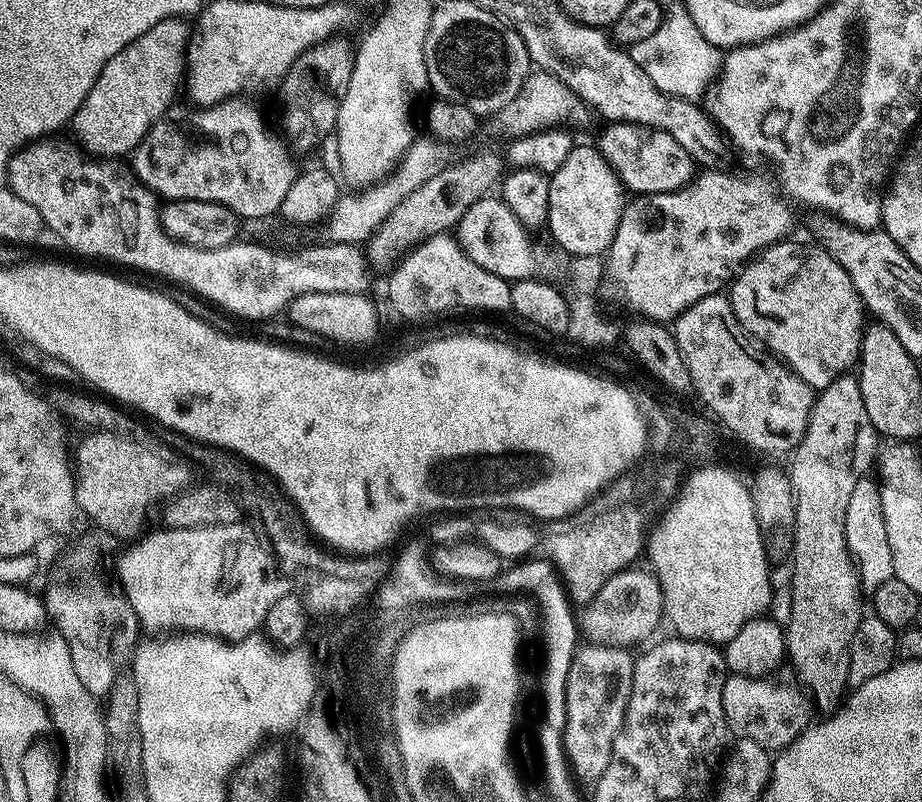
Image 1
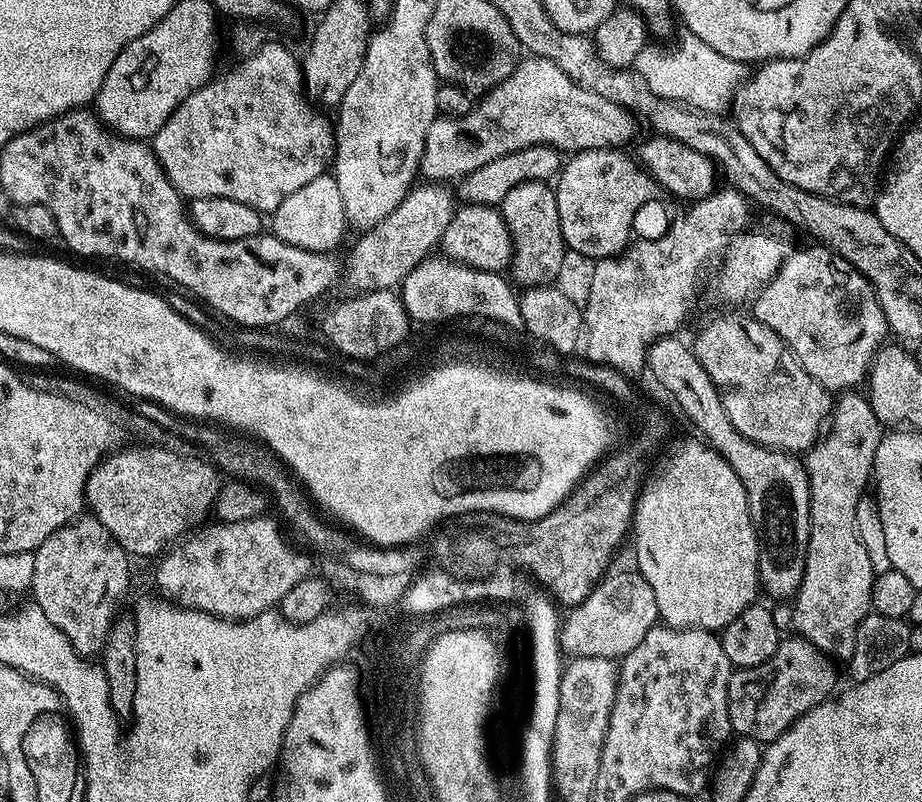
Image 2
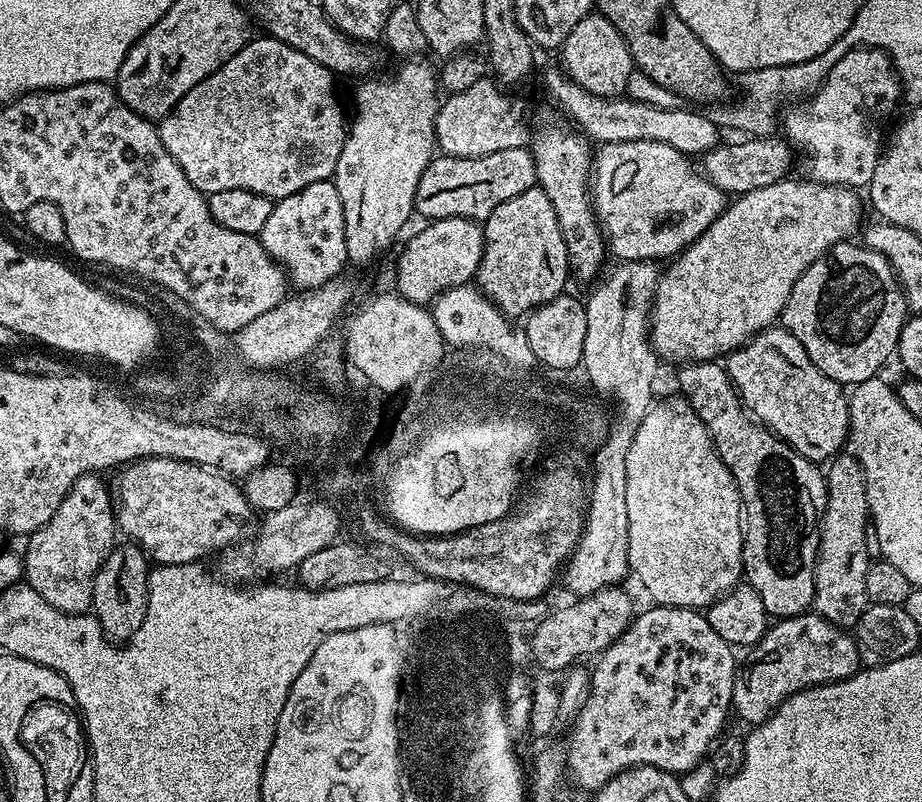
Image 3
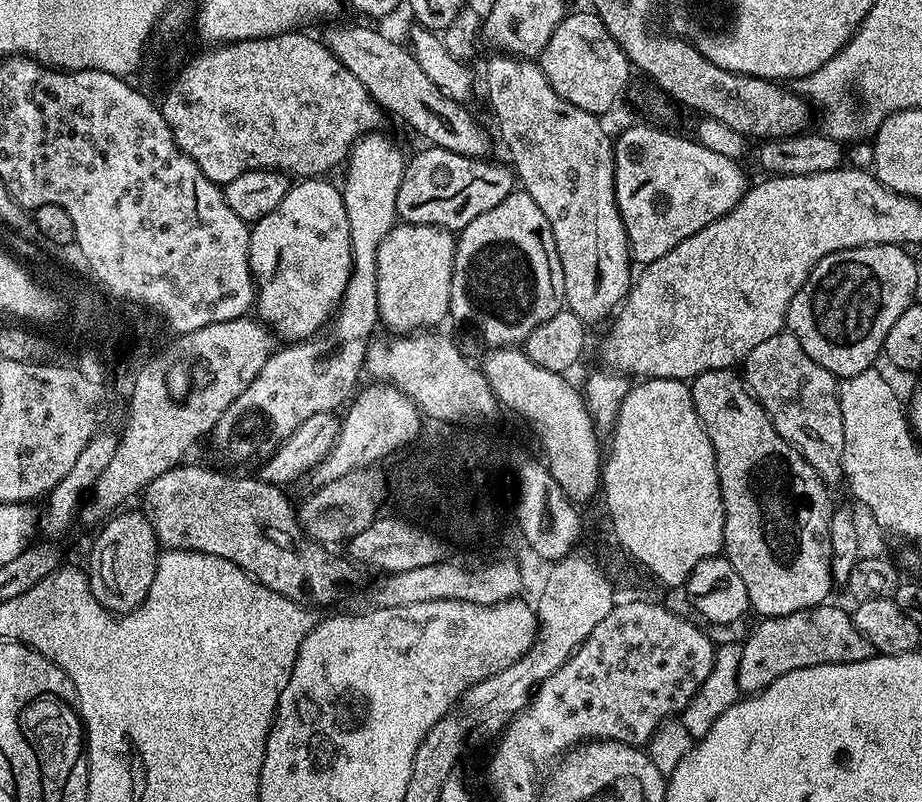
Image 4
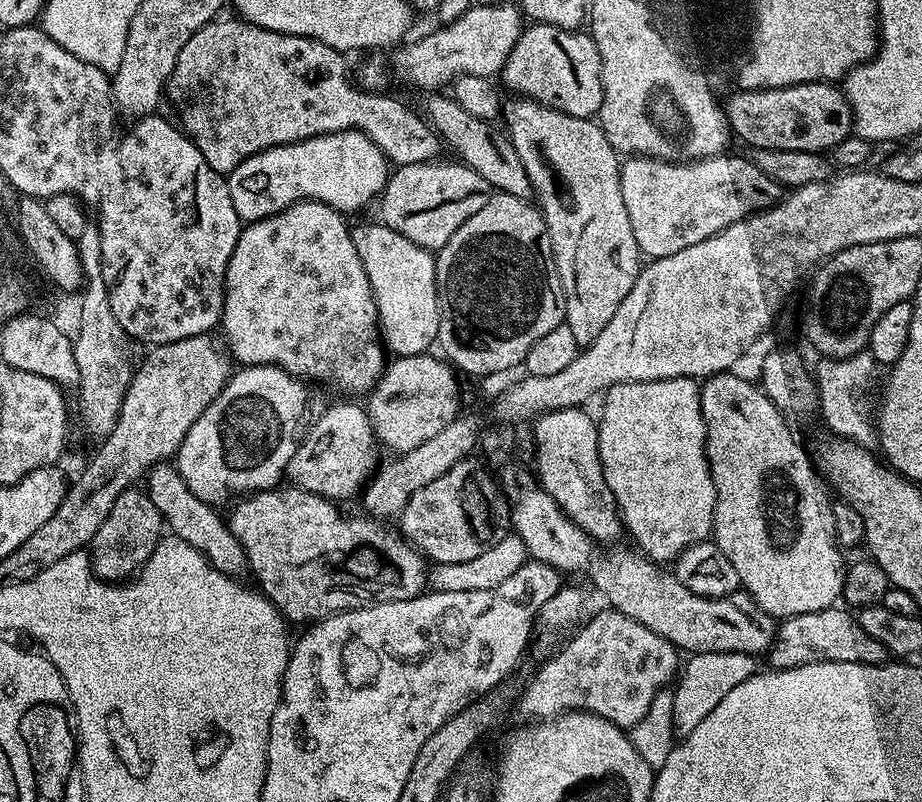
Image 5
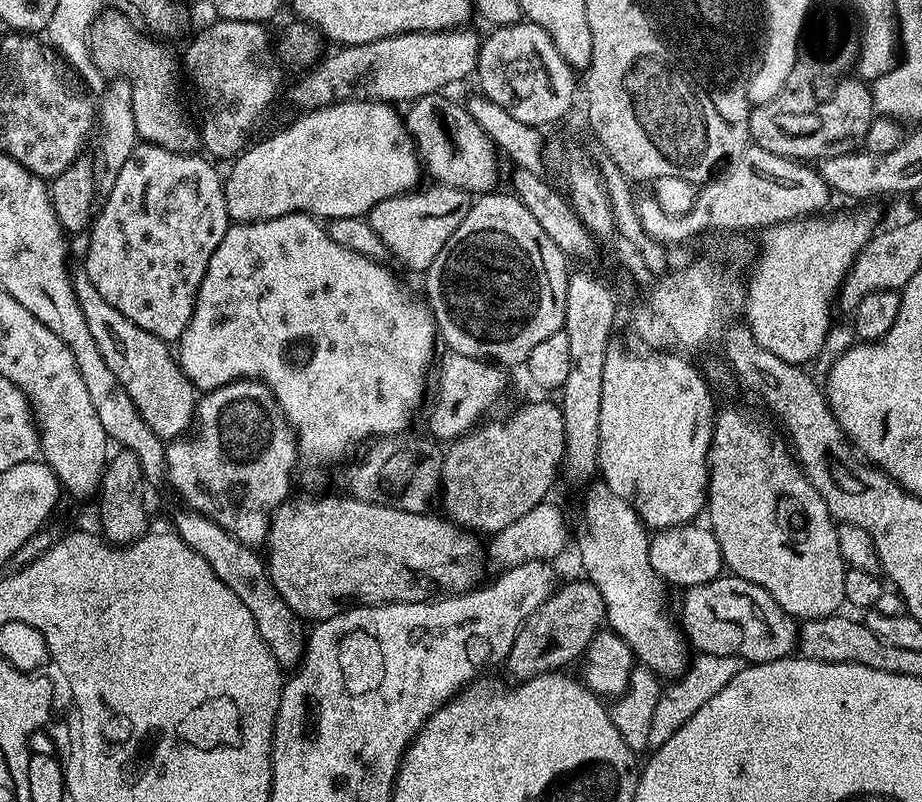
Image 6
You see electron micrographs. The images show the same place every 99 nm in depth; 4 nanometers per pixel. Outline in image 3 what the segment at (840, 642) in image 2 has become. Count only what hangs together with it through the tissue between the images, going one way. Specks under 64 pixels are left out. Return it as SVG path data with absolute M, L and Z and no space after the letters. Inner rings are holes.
M841 454L827 465L826 479L828 501L820 521L820 549L816 555L812 608L831 624L852 630L869 606L866 570L870 563L870 553L866 546L866 534L870 530L870 517L862 466L855 455Z

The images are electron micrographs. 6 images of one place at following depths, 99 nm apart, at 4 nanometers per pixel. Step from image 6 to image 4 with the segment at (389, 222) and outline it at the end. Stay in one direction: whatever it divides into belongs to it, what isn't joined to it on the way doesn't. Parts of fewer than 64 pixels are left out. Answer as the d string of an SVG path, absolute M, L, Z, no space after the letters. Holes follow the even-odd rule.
M424 146L424 149L413 160L411 157L404 169L404 181L398 190L396 203L397 217L406 224L432 224L436 228L449 230L465 228L470 222L474 222L474 218L478 218L480 214L486 214L486 210L494 210L498 202L502 202L514 191L513 169L489 162L490 160L486 158L463 156L435 146Z

